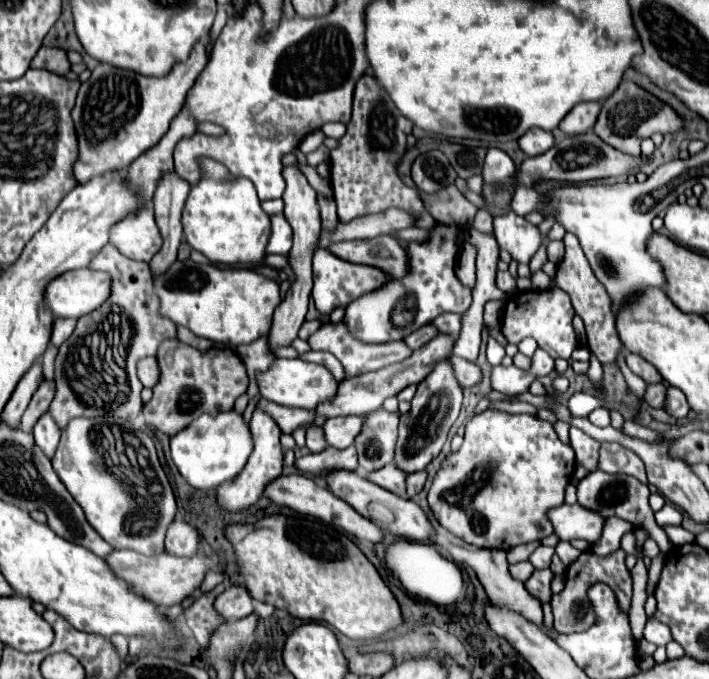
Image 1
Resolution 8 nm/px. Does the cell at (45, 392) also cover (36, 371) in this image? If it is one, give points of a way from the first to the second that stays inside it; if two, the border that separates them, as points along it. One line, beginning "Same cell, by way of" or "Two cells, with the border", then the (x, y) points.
Two cells, with the border (20, 428), (22, 415), (28, 408), (29, 402), (43, 378)

